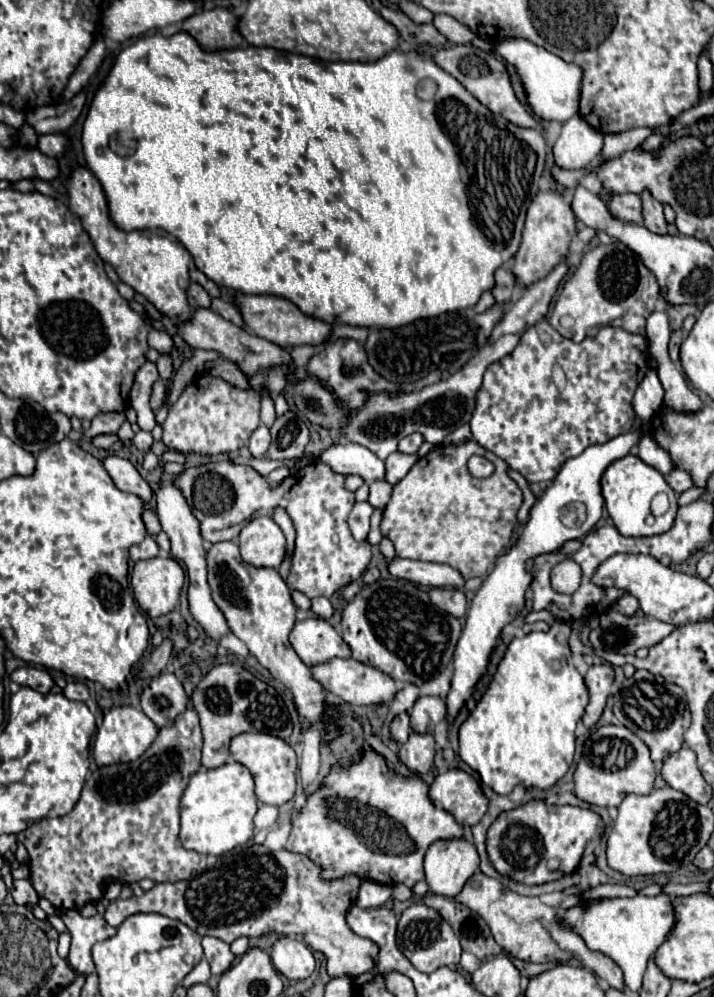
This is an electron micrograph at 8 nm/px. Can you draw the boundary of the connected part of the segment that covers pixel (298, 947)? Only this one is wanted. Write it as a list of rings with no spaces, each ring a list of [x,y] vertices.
[[[280,937],[274,943],[270,955],[272,955],[274,967],[292,981],[310,977],[316,967],[312,951],[302,941],[292,937]]]

